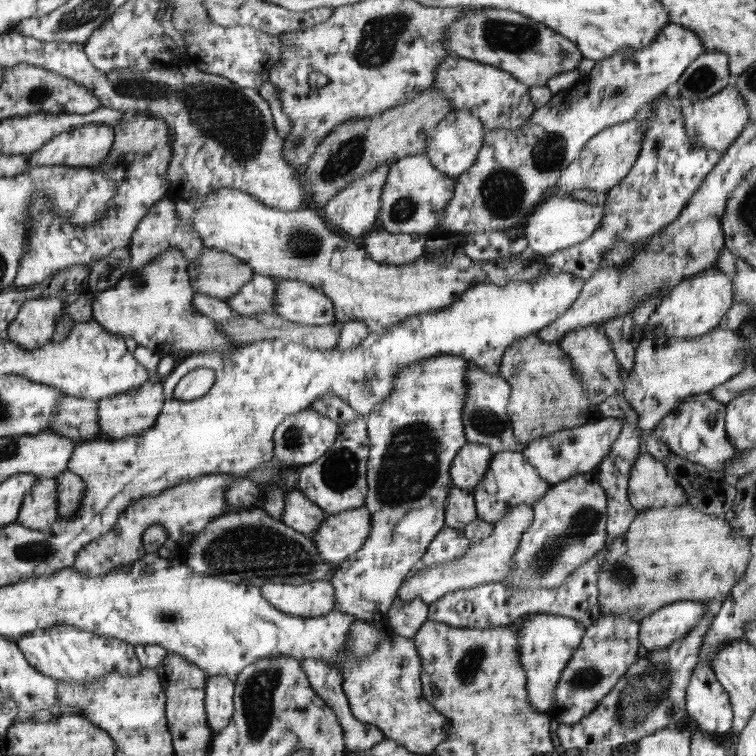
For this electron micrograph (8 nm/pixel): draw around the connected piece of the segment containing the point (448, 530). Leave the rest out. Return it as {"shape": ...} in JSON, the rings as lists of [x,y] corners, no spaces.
{"shape":[[[446,524],[439,535],[436,536],[436,540],[427,548],[422,560],[415,565],[414,571],[420,570],[422,567],[428,567],[428,565],[458,559],[468,551],[469,546],[471,546],[471,542],[463,534],[463,531],[458,531],[458,529]]]}

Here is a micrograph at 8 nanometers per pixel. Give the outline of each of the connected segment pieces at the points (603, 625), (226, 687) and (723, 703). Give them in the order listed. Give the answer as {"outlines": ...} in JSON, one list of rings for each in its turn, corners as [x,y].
{"outlines":[[[[602,614],[598,622],[587,629],[583,642],[572,655],[567,670],[564,670],[556,685],[555,704],[546,712],[551,721],[558,721],[558,725],[578,724],[595,710],[619,679],[627,676],[632,663],[639,658],[639,628],[640,622],[636,620]]],[[[212,675],[207,677],[205,710],[213,736],[216,736],[228,726],[232,719],[234,691],[235,681],[233,676]]],[[[700,662],[691,676],[691,682],[687,688],[687,716],[698,724],[699,728],[705,730],[705,733],[724,736],[733,726],[733,711],[728,693],[716,678],[711,665],[703,666]]]]}

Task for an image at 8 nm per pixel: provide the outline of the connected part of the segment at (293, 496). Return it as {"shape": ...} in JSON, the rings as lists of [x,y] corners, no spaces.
{"shape":[[[296,489],[286,493],[286,507],[281,518],[285,525],[307,537],[320,530],[320,523],[328,518],[328,514],[311,501],[303,492]]]}

